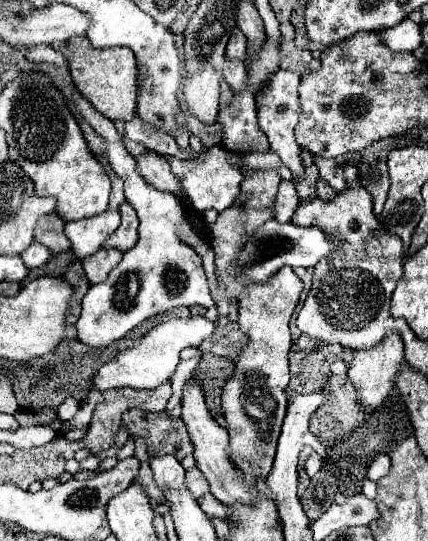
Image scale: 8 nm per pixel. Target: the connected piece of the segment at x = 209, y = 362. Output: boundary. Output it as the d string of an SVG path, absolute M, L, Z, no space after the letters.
M204 353L198 367L192 373L192 379L200 383L206 399L206 407L216 421L224 421L220 395L222 395L224 381L228 381L232 373L234 373L234 363L212 353Z

